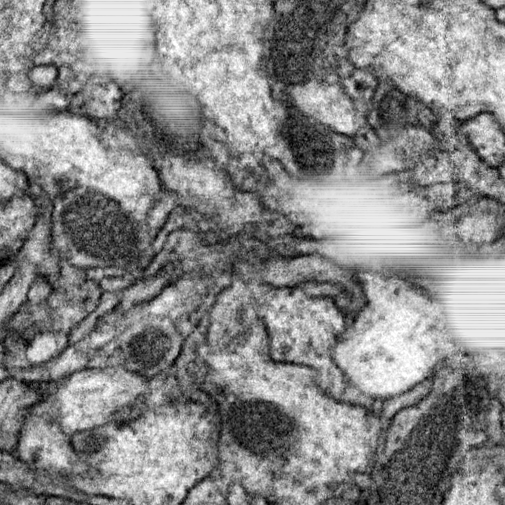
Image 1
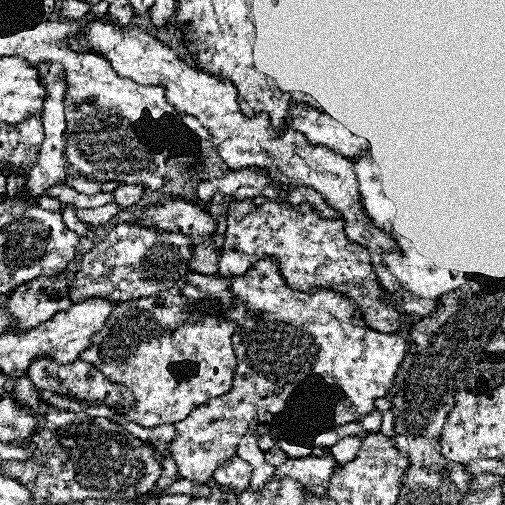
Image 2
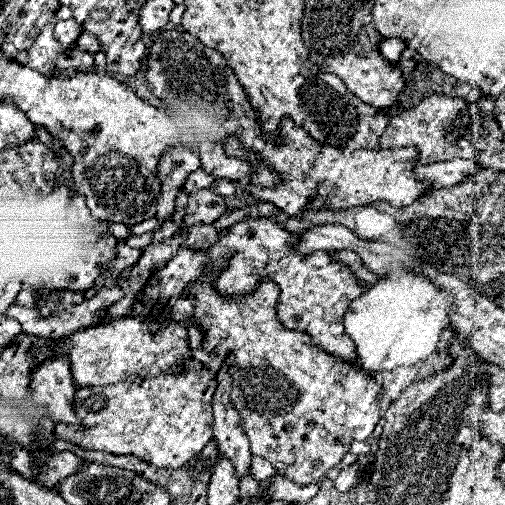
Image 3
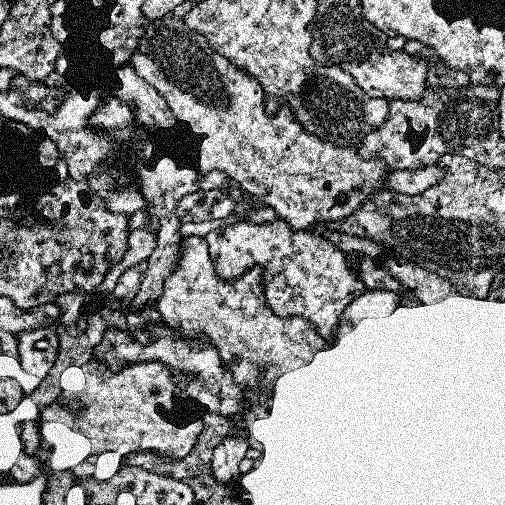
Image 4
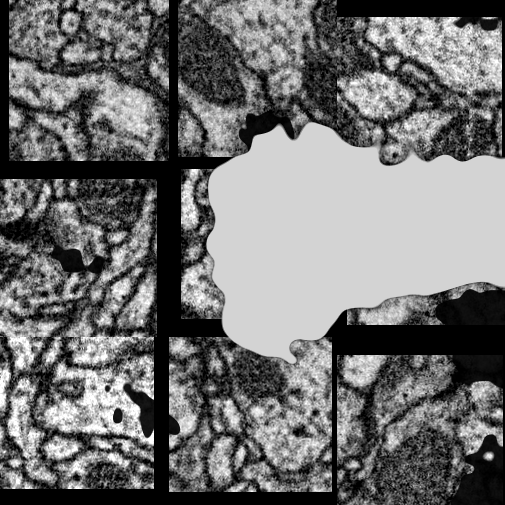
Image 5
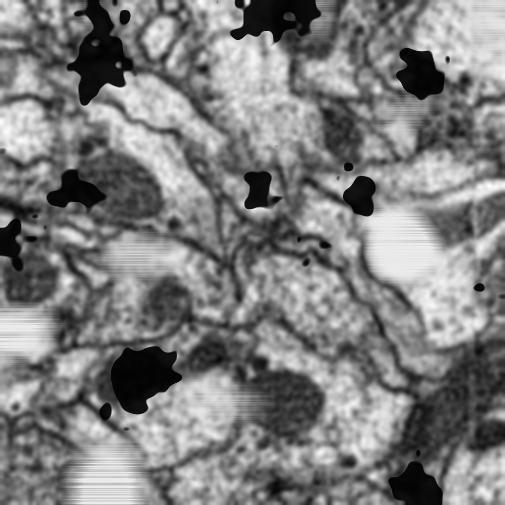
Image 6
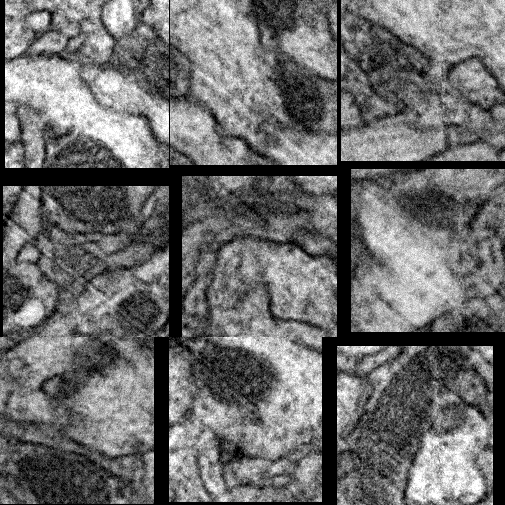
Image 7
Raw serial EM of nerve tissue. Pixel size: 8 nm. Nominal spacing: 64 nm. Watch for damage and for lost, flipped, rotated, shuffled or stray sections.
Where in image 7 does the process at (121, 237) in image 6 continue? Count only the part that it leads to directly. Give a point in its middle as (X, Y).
(118, 242)

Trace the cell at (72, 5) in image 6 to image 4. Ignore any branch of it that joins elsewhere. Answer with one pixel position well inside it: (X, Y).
(25, 44)

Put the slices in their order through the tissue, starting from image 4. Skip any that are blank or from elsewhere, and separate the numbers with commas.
4, 5, 3, 1, 7, 2, 6

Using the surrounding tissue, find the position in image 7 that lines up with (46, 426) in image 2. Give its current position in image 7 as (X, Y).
(8, 457)

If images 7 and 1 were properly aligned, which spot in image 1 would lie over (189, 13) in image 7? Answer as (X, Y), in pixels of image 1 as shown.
(199, 68)

